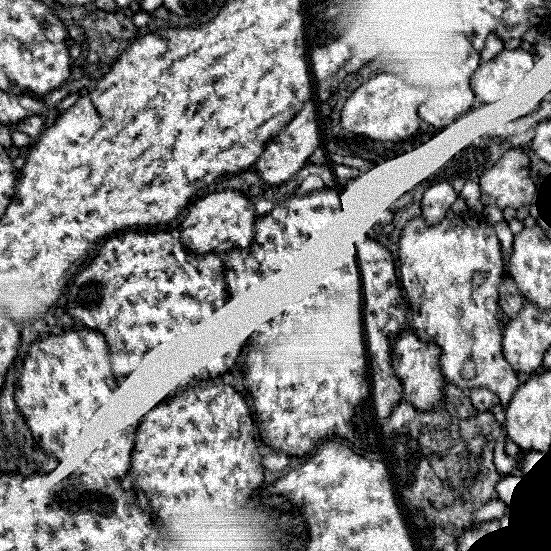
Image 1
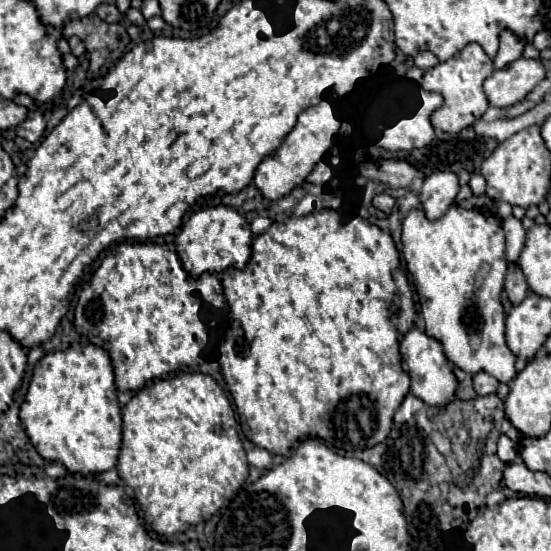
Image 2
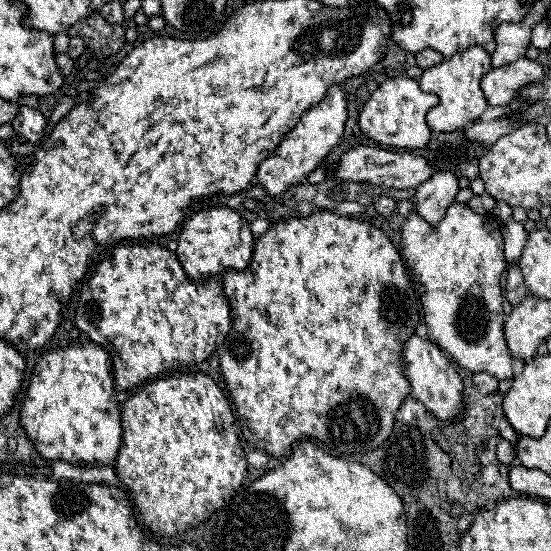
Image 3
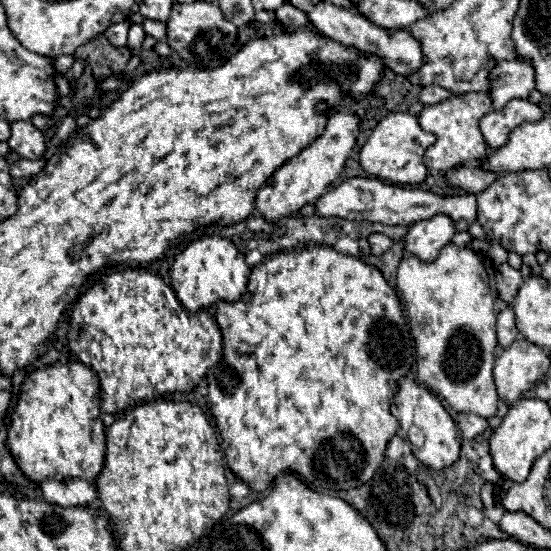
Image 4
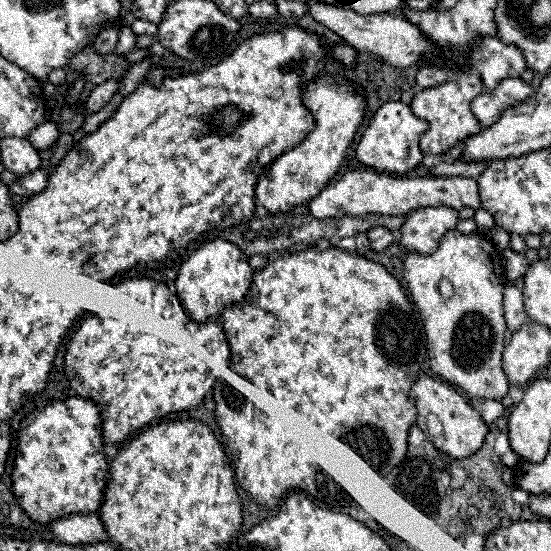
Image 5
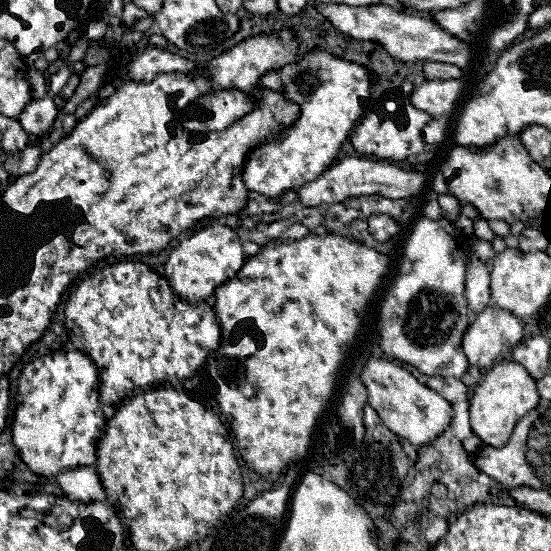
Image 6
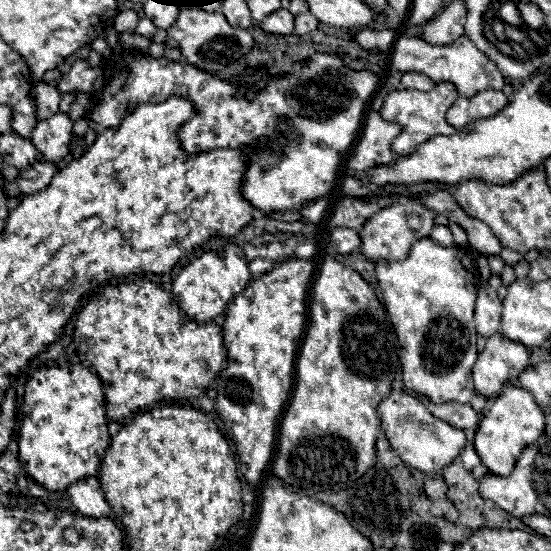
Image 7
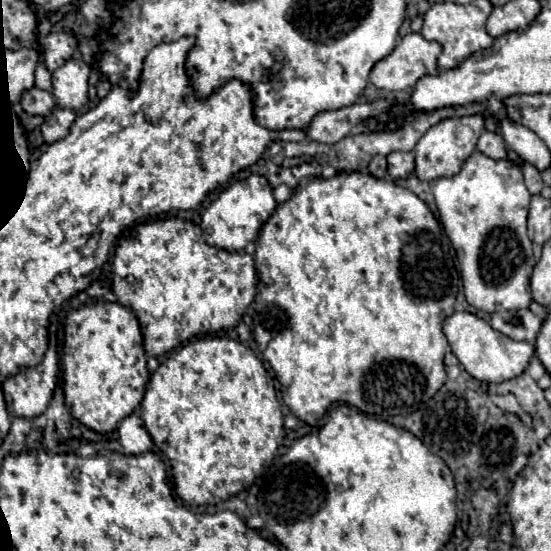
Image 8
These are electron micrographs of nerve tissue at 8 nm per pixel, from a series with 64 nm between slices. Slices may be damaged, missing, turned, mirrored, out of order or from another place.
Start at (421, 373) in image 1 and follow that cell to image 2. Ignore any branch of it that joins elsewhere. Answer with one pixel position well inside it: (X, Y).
(433, 382)

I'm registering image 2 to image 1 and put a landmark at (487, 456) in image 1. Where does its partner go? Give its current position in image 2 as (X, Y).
(490, 441)

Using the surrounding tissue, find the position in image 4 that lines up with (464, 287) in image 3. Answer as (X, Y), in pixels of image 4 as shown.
(456, 327)

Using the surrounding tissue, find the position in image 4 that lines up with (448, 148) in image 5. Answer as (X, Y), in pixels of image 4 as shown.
(450, 163)

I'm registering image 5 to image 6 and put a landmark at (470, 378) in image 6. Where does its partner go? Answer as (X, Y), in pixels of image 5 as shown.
(508, 398)

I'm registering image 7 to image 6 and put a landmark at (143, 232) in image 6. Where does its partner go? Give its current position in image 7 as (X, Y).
(151, 249)

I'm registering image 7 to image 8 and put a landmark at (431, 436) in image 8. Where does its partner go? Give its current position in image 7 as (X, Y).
(356, 518)

